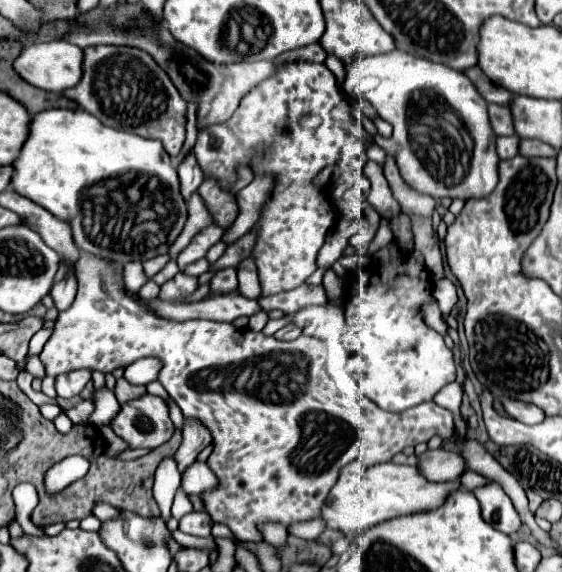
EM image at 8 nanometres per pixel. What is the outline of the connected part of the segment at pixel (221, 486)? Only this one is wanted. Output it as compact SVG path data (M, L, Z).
M80 252L80 258L74 262L74 264L68 264L68 260L62 260L60 262L60 270L58 270L58 274L56 274L56 280L64 280L66 278L66 274L74 274L74 278L78 280L78 294L76 294L76 300L74 300L74 304L72 304L72 308L68 308L66 312L60 312L58 314L58 318L56 318L56 324L54 324L54 332L52 332L52 336L50 336L50 340L46 342L46 346L44 346L44 350L42 350L42 354L40 354L40 360L42 360L42 364L44 364L44 368L46 368L46 374L48 376L58 376L58 374L68 374L68 372L72 372L72 370L82 370L82 368L86 368L86 370L100 370L100 372L114 372L116 368L126 368L126 366L130 366L132 362L136 362L136 360L140 360L140 358L158 358L158 360L162 360L162 370L160 370L160 382L162 382L162 386L166 388L166 392L176 400L176 404L182 408L182 412L184 412L184 416L188 416L188 418L200 418L210 430L212 430L212 444L214 444L214 452L210 454L210 458L208 458L208 466L212 468L212 472L216 474L216 478L218 478L218 486L212 490L212 492L204 492L200 498L202 498L202 502L204 502L204 510L210 514L210 518L214 520L214 522L218 522L218 524L224 524L224 526L228 526L230 528L230 532L234 534L234 538L236 540L240 540L240 542L262 542L262 530L260 530L260 526L262 524L268 524L268 522L278 522L278 524L284 524L286 528L290 528L290 524L296 524L296 522L308 522L308 520L314 520L314 518L320 518L322 516L322 508L326 506L326 498L328 498L328 494L330 494L330 490L332 490L332 486L338 482L338 478L340 478L340 468L344 468L346 464L350 464L350 462L354 462L354 460L360 460L364 466L374 466L374 464L382 464L382 462L390 462L398 452L402 452L406 446L416 446L416 444L420 444L420 442L428 442L432 436L440 436L442 440L448 440L452 434L454 434L454 420L452 420L452 412L448 412L446 408L440 408L438 404L434 404L434 402L424 402L424 404L420 404L420 406L414 406L412 410L406 410L404 414L392 414L392 412L384 412L384 410L380 410L372 400L364 396L362 392L359 390L359 386L355 380L348 380L348 377L352 377L350 371L346 365L347 362L347 352L342 344L342 336L340 338L330 338L329 342L326 340L318 340L318 338L314 338L314 336L300 336L300 338L296 338L296 340L292 340L292 342L284 342L284 340L276 340L274 336L266 336L264 332L252 332L252 330L236 330L236 326L234 324L228 324L228 322L212 322L212 320L184 320L184 322L178 322L178 320L170 320L170 318L162 318L162 316L158 316L154 310L150 310L144 302L138 302L136 298L132 298L132 294L126 290L126 286L124 286L124 268L120 266L120 264L116 264L116 262L106 262L106 260L100 260L100 258L96 258L96 256L92 256L92 254L88 254L88 252Z

